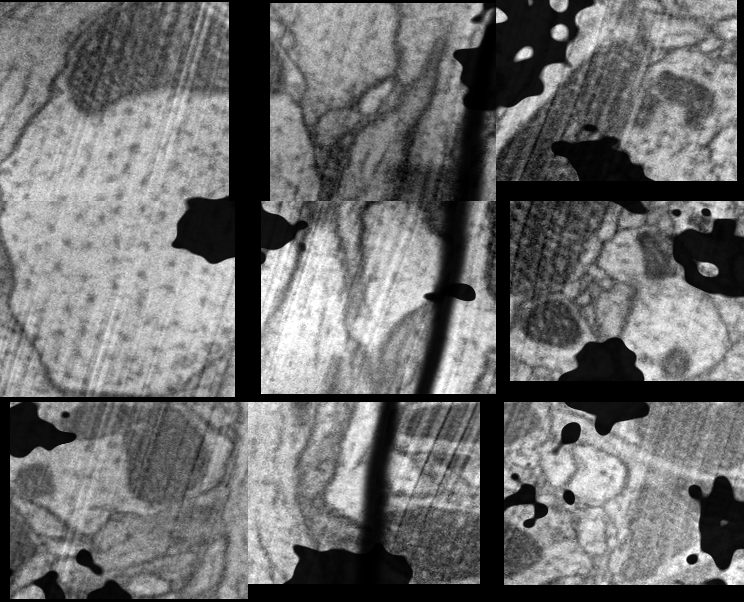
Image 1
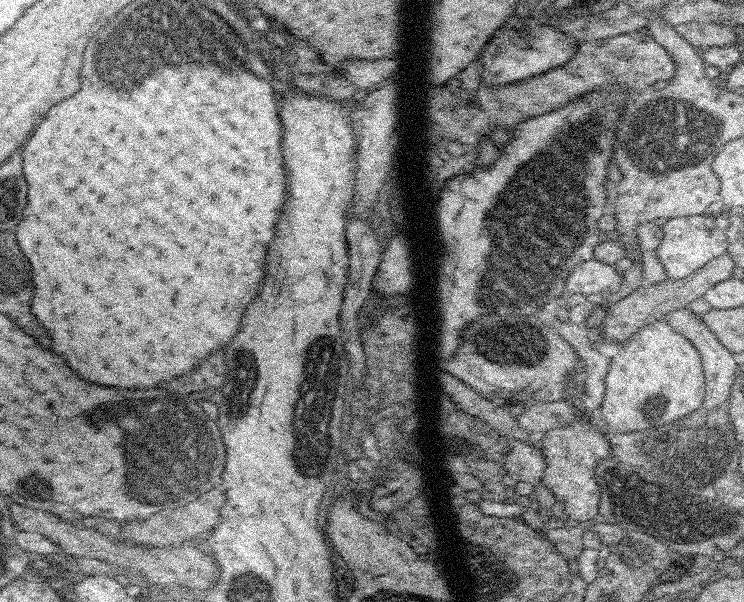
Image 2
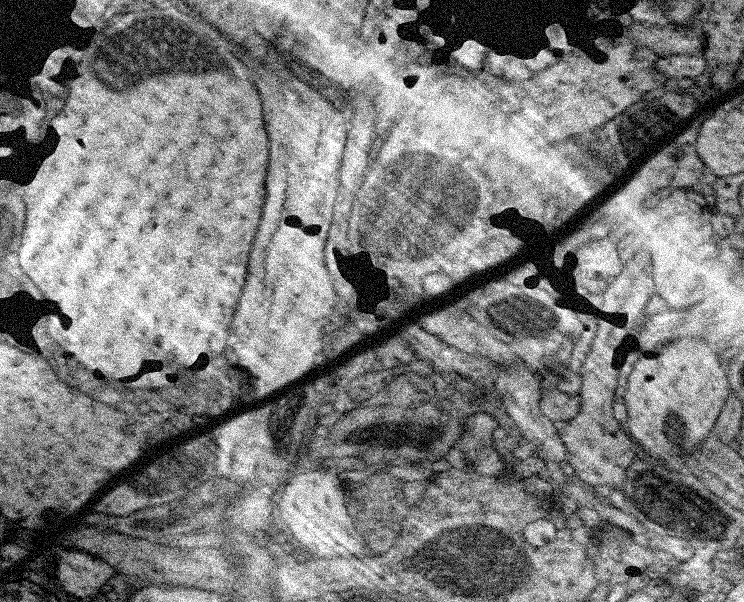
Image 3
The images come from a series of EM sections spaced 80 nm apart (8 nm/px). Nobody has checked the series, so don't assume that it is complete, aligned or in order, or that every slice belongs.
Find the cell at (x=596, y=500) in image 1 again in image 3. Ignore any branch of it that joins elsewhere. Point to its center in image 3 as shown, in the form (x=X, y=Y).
(x=596, y=446)

